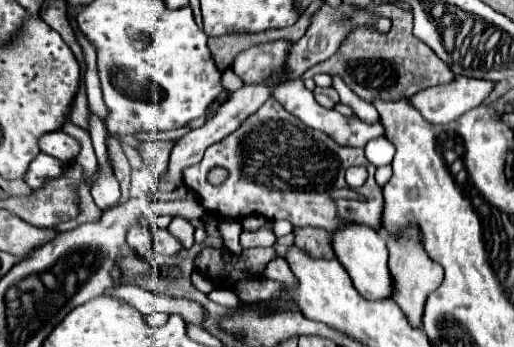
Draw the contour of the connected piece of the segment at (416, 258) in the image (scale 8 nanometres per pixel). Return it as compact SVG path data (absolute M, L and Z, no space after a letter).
M408 227L400 237L388 237L388 251L390 251L390 277L392 277L392 299L400 305L400 309L408 315L406 319L410 325L418 327L422 325L422 311L424 311L424 301L432 289L440 285L444 279L444 269L436 265L428 255L424 253L418 237L416 227Z

